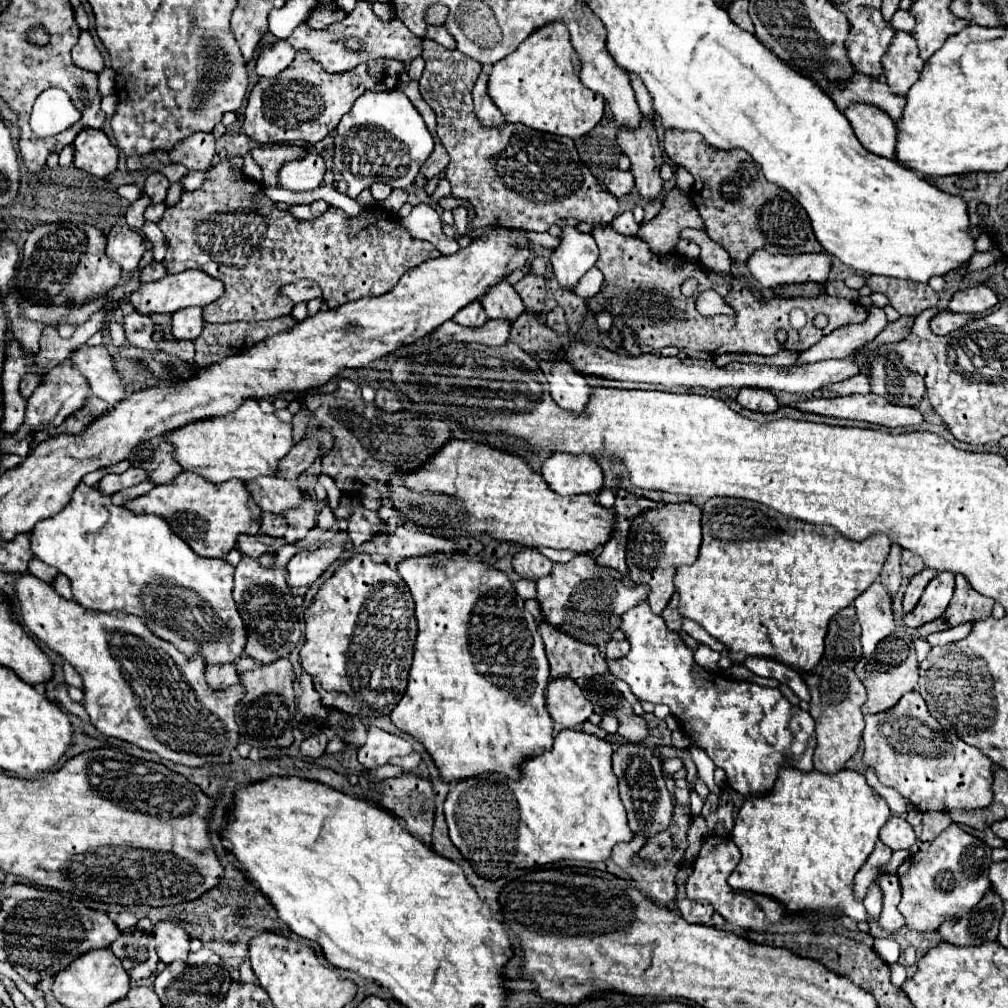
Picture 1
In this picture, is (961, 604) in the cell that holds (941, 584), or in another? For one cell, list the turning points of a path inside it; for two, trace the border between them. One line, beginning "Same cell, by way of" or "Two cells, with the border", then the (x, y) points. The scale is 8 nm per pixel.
Two cells, with the border (915, 630), (937, 619), (948, 608), (955, 589), (955, 574)

